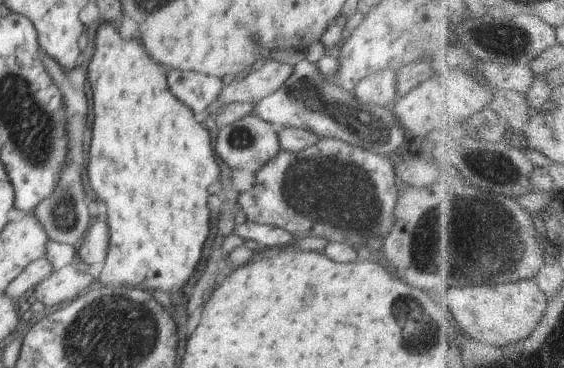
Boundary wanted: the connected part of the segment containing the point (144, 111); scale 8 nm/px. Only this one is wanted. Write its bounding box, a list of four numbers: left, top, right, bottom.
[87,23,220,294]

